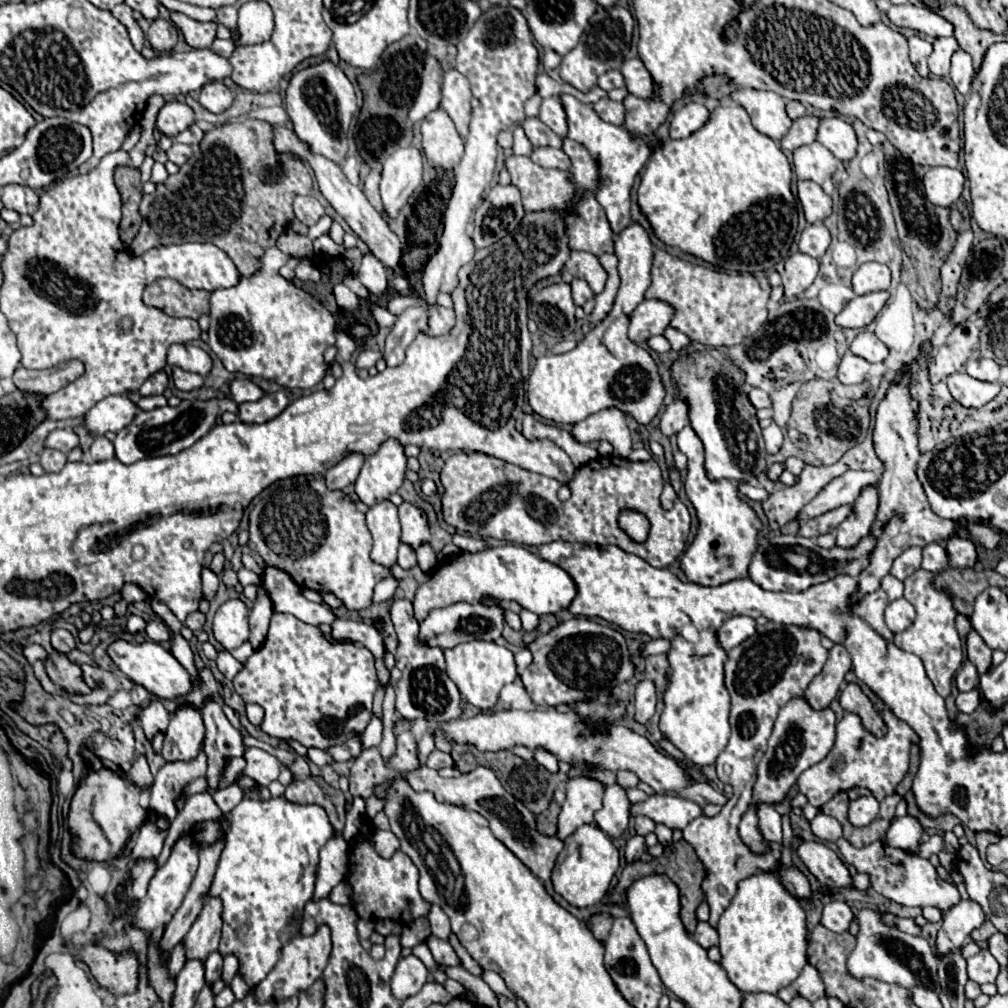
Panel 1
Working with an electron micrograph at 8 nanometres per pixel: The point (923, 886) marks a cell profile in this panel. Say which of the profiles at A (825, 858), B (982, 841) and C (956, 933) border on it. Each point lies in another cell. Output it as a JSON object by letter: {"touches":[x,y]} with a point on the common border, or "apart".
{"A":{"touches":[843,860]},"B":"apart","C":{"touches":[952,907]}}

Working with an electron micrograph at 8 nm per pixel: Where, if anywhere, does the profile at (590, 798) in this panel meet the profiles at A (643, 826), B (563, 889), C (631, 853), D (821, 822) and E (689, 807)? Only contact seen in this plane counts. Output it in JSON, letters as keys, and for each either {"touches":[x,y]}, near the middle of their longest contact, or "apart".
{"A":"apart","B":{"touches":[576,829]},"C":"apart","D":"apart","E":"apart"}

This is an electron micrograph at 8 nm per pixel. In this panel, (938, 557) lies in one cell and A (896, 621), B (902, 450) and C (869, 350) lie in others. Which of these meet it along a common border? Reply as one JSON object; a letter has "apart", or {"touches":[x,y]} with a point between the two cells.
{"A":"apart","B":{"touches":[932,543]},"C":"apart"}

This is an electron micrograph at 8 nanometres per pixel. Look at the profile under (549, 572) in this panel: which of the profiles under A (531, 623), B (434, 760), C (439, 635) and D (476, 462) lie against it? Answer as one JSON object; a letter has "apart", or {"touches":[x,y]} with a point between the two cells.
{"A":{"touches":[532,611]},"B":"apart","C":{"touches":[450,605]},"D":{"touches":[512,542]}}

